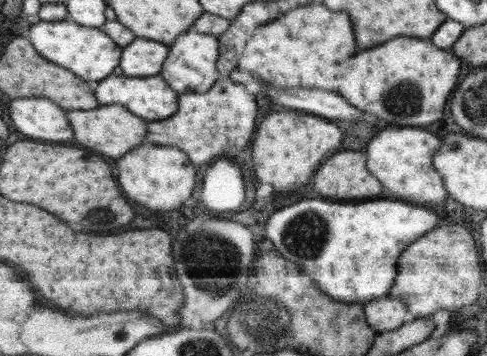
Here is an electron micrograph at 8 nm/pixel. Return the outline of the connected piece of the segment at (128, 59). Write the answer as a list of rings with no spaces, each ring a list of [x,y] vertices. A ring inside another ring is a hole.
[[[136,37],[126,46],[127,53],[122,53],[121,63],[118,66],[127,77],[157,76],[169,55],[168,44],[149,38]]]

